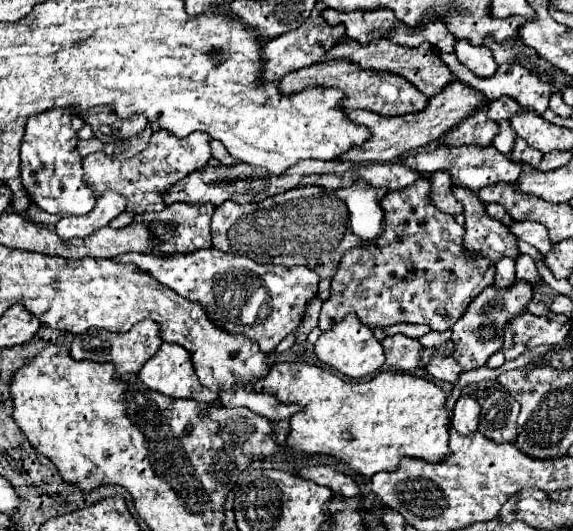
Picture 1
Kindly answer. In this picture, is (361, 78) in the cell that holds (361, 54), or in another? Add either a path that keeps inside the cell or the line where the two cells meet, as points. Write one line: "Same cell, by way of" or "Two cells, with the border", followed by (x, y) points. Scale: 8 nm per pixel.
Two cells, with the border (323, 59), (345, 58), (360, 65), (360, 68), (363, 69), (402, 75), (407, 81), (415, 85), (421, 93), (430, 98)

